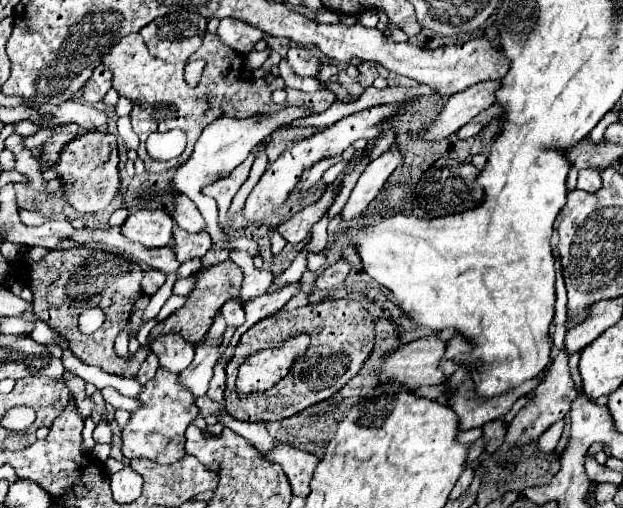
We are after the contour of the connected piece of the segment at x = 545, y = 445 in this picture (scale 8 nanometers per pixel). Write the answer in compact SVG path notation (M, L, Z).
M558 421L554 423L552 427L548 427L548 431L544 431L538 439L536 439L536 447L540 451L554 451L556 449L556 443L562 435L562 429L564 429L564 421Z

